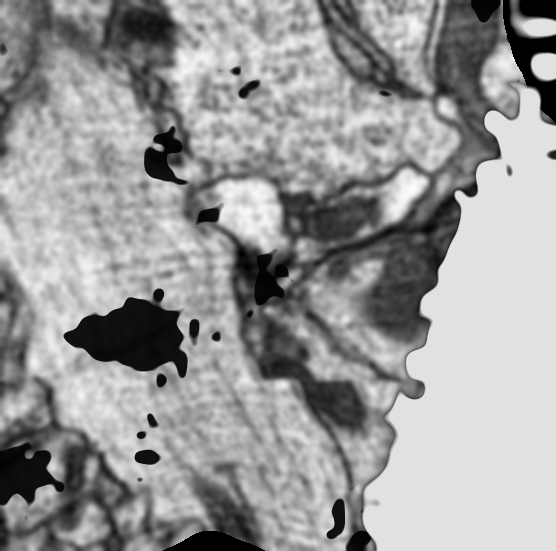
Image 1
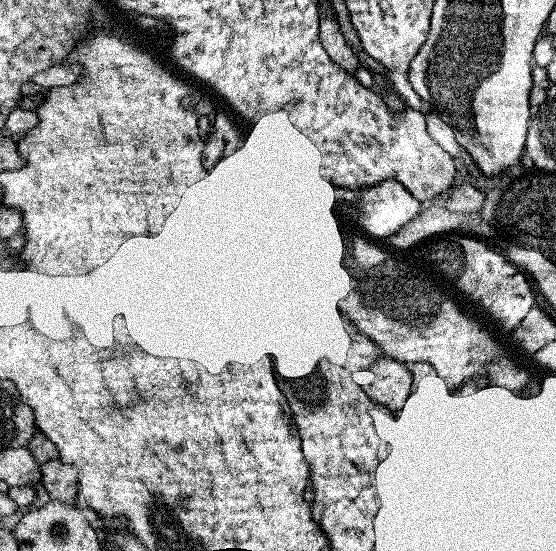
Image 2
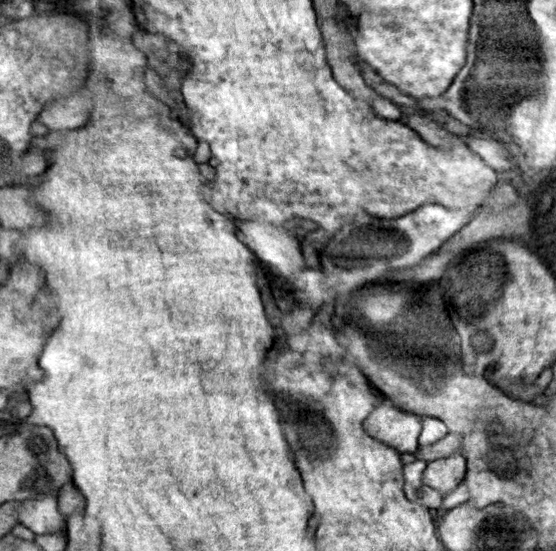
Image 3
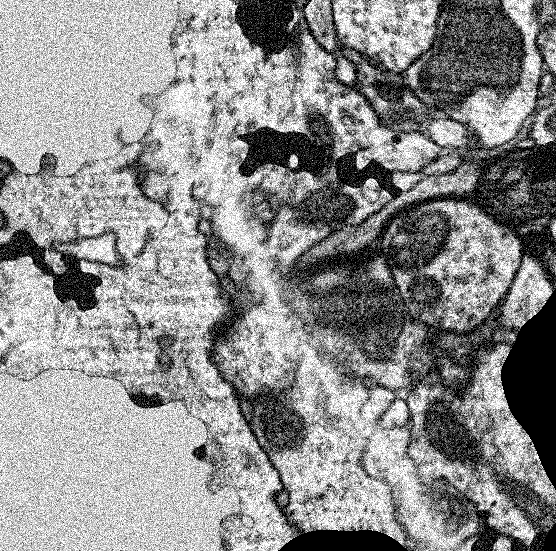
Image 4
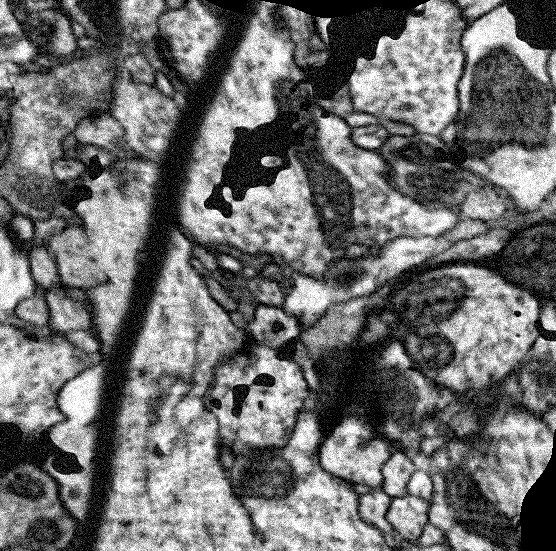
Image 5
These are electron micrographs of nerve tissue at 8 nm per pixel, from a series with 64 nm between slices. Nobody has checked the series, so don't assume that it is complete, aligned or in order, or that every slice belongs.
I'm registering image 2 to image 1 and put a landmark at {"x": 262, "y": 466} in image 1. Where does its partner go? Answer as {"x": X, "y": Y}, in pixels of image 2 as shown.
{"x": 207, "y": 448}

